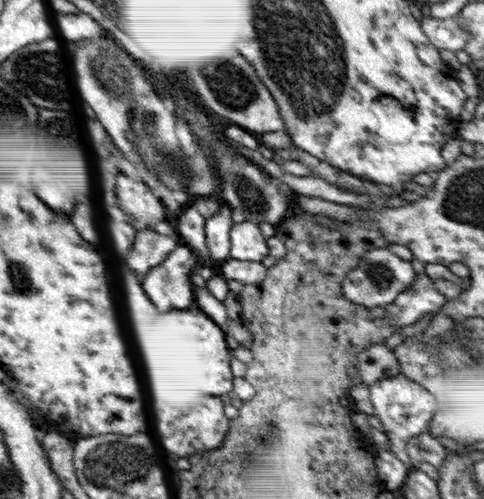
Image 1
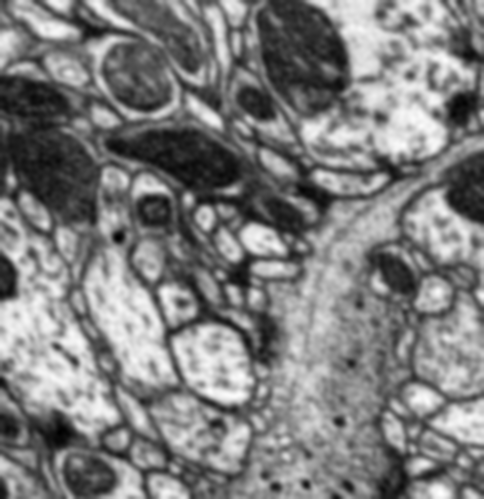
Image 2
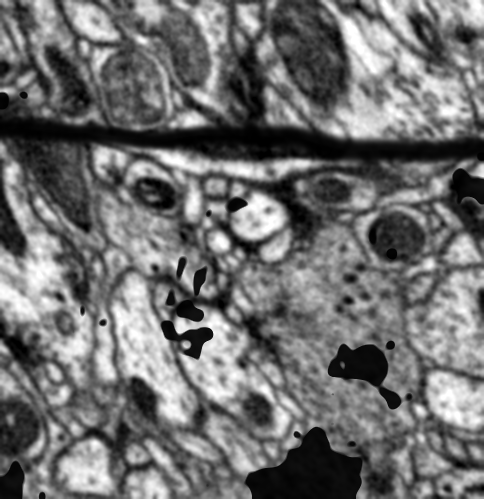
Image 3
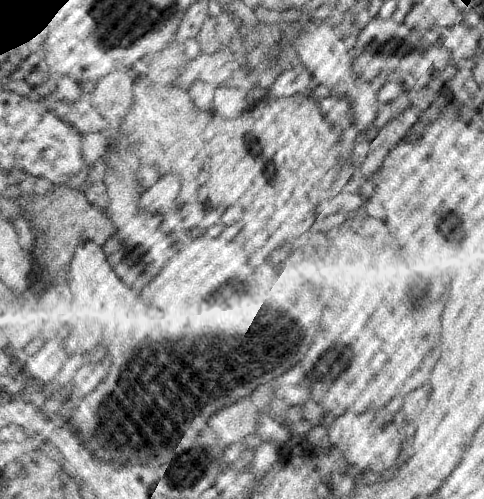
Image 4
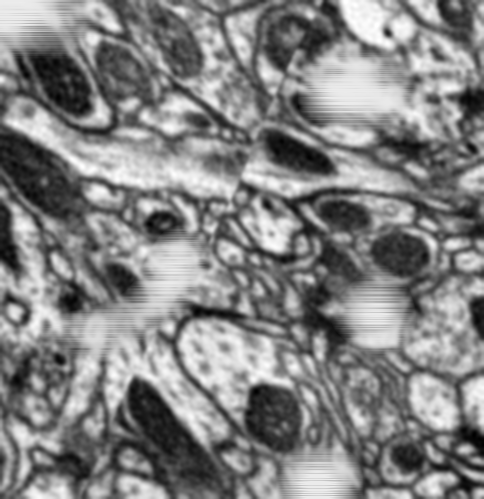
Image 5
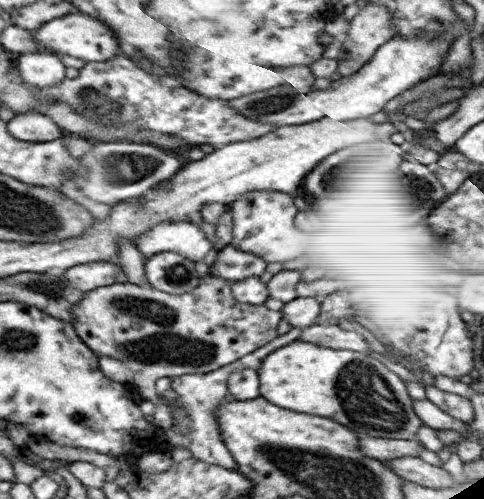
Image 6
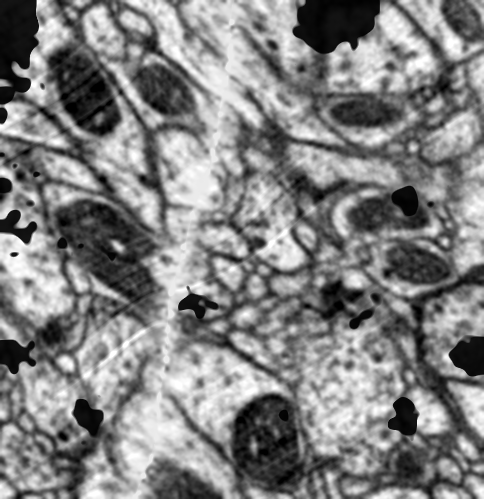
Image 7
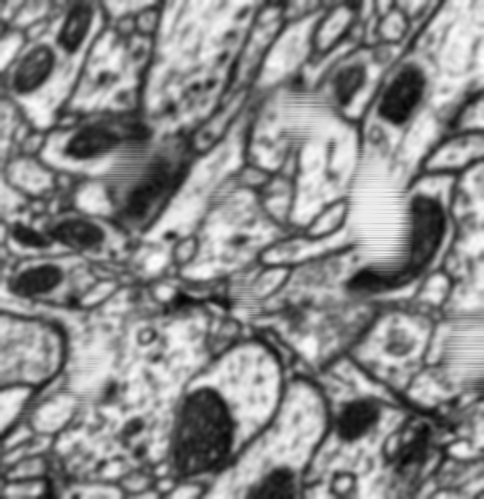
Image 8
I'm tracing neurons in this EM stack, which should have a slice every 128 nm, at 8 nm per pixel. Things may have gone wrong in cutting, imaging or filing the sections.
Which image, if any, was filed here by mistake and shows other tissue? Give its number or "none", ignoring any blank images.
4

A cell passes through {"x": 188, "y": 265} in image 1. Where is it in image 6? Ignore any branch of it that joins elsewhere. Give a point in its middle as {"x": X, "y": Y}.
{"x": 243, "y": 384}

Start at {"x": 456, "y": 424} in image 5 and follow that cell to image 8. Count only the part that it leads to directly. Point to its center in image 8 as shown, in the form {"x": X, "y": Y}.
{"x": 48, "y": 419}

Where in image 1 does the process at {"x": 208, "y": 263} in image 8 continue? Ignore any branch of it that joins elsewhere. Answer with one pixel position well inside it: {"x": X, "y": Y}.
{"x": 245, "y": 241}

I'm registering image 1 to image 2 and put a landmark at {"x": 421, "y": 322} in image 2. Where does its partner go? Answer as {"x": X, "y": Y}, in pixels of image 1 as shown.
{"x": 406, "y": 320}

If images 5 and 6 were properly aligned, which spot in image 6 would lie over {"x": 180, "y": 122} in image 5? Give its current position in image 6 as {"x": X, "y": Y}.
{"x": 135, "y": 175}

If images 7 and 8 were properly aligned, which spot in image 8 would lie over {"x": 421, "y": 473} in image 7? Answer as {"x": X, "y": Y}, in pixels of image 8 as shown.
{"x": 51, "y": 466}

